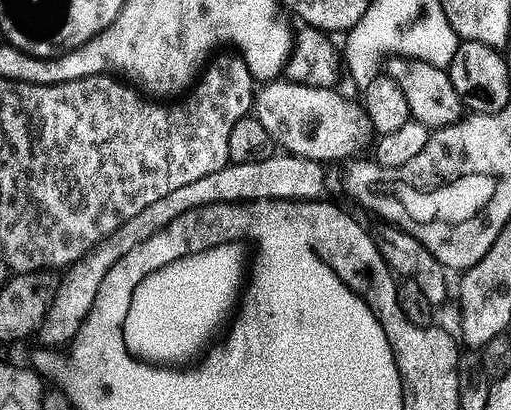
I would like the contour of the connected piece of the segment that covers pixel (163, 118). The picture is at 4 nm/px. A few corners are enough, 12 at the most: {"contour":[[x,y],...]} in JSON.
{"contour":[[216,56],[178,103],[147,105],[147,199],[230,164],[257,89]]}

